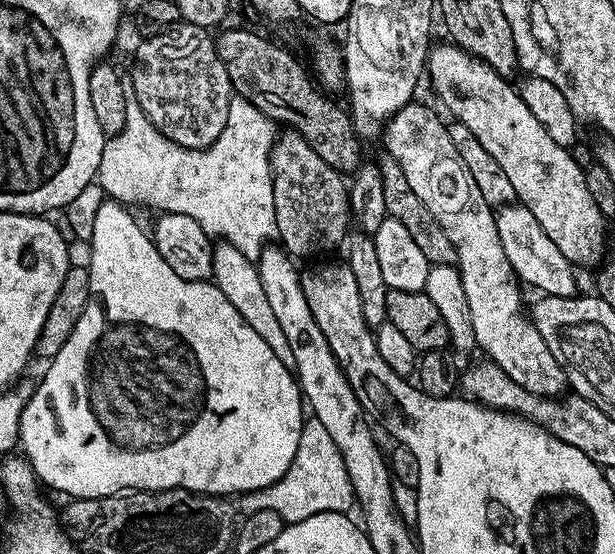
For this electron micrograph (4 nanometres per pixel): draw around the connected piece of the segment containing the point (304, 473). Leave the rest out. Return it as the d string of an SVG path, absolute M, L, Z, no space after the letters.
M313 418L307 419L302 425L298 453L296 458L292 458L292 466L284 474L284 478L280 478L266 490L242 493L236 500L237 511L243 517L258 514L267 508L280 514L286 524L295 524L321 512L349 513L355 504L352 482L348 478L344 458L340 450L336 450L336 442L328 438L328 430L324 430L324 426L320 426L320 422Z

